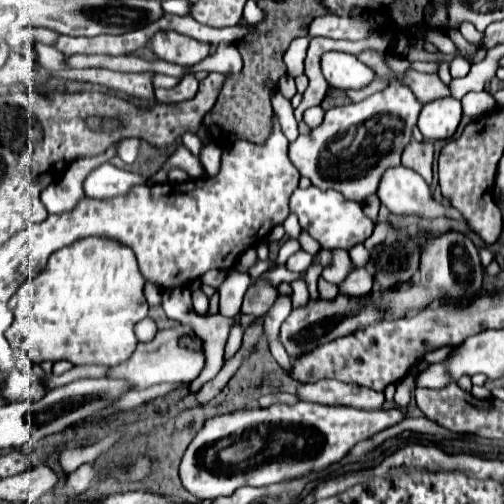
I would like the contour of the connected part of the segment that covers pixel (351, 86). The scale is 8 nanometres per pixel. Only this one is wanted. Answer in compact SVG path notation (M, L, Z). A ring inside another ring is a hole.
M326 52L320 58L326 82L338 90L360 90L374 80L374 70L346 52Z

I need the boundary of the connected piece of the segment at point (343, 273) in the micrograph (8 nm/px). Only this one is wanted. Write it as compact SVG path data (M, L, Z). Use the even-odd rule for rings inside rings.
M334 248L330 252L332 252L332 262L330 262L328 268L324 268L324 278L330 284L342 284L348 278L348 274L354 272L354 264L350 260L348 250Z

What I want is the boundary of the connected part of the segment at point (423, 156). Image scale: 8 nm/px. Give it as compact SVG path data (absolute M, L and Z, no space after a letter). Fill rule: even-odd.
M412 140L402 152L402 164L416 170L430 184L432 182L432 156L434 156L432 142Z

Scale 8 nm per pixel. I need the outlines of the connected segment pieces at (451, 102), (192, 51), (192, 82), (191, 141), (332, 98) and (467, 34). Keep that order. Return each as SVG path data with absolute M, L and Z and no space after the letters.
M438 98L422 108L418 128L426 140L448 140L454 136L460 118L462 118L460 100Z
M158 32L152 38L150 48L158 54L158 58L166 62L188 64L188 66L202 62L212 50L210 44L194 40L190 36L176 34L176 32Z
M186 74L178 86L166 90L166 88L156 88L156 100L164 102L164 104L176 104L176 102L184 102L196 96L198 90L198 80L192 74Z
M184 132L184 136L182 136L182 144L184 144L192 154L198 156L198 152L200 152L200 148L202 148L204 142L202 142L194 132Z
M334 90L334 92L330 92L330 94L324 98L324 102L322 102L322 108L324 108L324 110L328 110L328 108L334 108L334 106L336 106L340 100L342 100L342 104L350 102L350 98L346 96L346 92L338 92L338 90Z
M462 22L460 24L460 32L462 32L462 36L468 40L468 42L472 42L472 44L476 44L478 50L486 49L482 46L482 38L484 38L484 34L482 32L478 32L470 22Z

